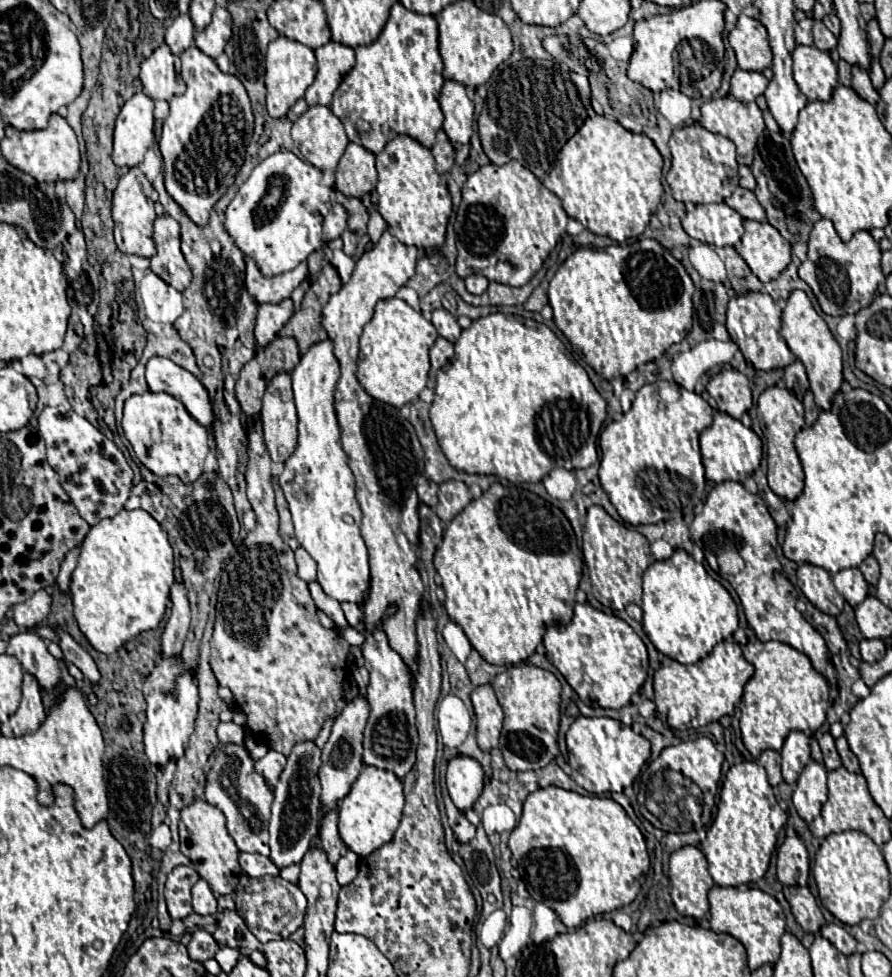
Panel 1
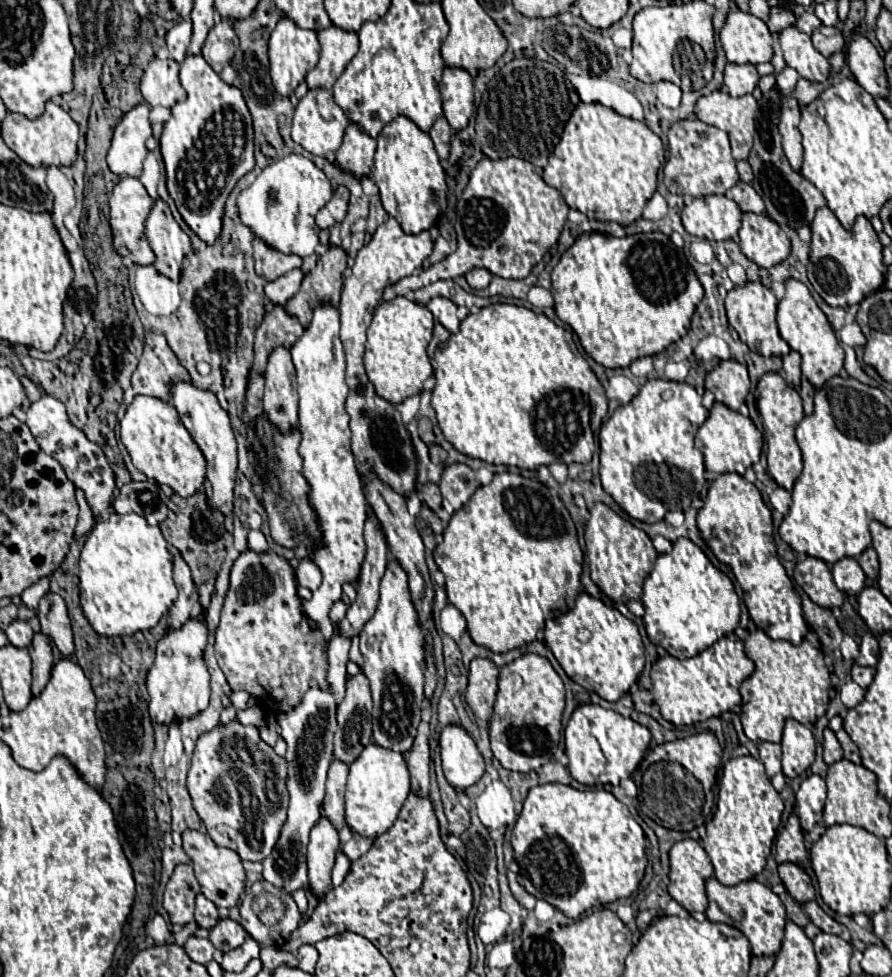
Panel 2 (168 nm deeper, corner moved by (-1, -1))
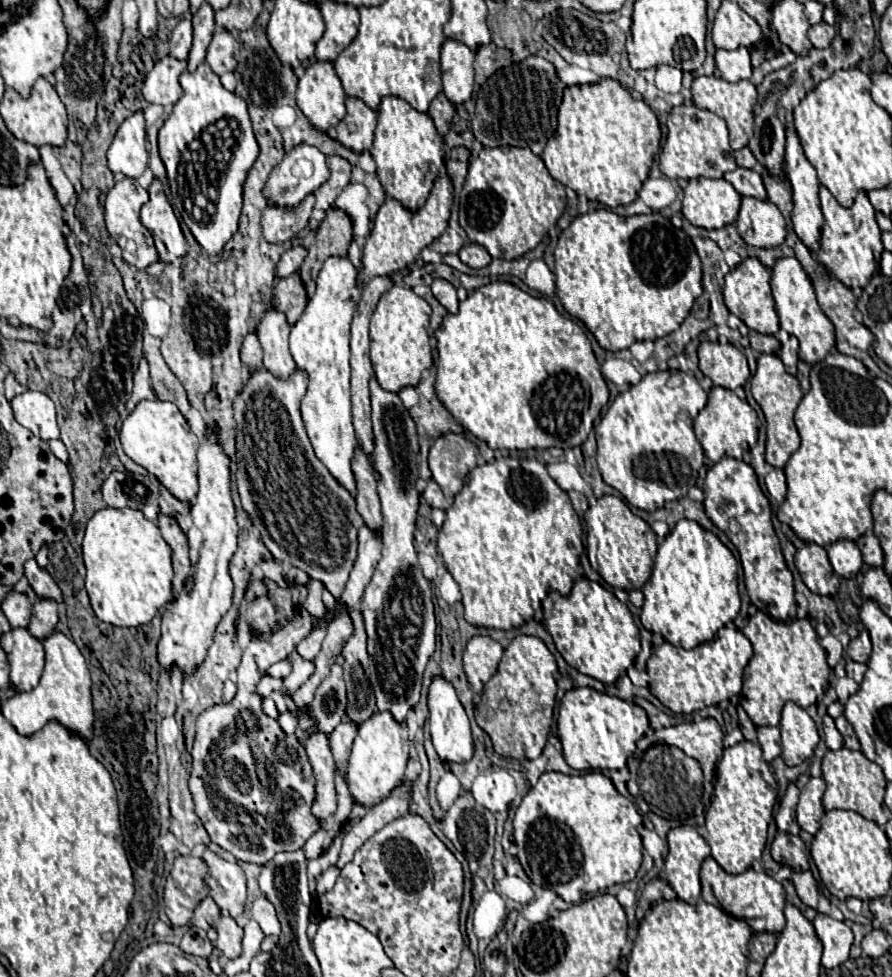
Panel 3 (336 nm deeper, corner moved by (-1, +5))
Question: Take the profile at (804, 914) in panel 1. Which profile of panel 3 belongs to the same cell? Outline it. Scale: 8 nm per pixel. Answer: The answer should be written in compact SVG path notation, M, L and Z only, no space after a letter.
M776 832L770 852L772 852L772 858L780 862L782 866L808 870L808 854L806 854L806 846L800 836Z

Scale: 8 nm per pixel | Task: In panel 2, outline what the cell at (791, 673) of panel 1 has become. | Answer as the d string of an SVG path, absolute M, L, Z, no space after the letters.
M762 630L752 632L744 640L746 656L756 664L754 674L742 682L740 694L742 694L742 728L746 736L758 746L760 742L780 742L782 740L782 730L786 720L798 720L800 724L814 724L820 716L826 714L828 710L828 700L830 700L830 672L826 668L826 660L820 650L816 650L808 640L804 640L800 646L794 646L786 640L772 640L768 638Z

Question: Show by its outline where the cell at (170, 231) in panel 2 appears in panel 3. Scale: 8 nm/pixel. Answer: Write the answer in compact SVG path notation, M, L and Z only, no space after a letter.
M154 178L148 188L150 200L142 206L142 224L150 230L162 262L174 262L188 252L188 242L182 234L180 222L162 190L162 182Z

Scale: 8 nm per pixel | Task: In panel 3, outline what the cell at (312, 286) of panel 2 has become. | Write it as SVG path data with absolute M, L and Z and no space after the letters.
M328 208L326 218L322 220L314 244L308 248L308 256L302 262L300 274L306 286L308 296L314 294L316 276L326 260L326 256L346 256L348 244L352 240L352 220L340 208Z

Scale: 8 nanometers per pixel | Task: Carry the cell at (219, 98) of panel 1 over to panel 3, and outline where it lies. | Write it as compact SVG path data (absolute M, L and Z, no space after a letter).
M200 64L196 72L184 72L180 86L184 94L158 132L160 158L168 170L172 204L202 250L208 256L216 256L238 230L242 186L260 148L252 132L246 102L228 92L208 64Z

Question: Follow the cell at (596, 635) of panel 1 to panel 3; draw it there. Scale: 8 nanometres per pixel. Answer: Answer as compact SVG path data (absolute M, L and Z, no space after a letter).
M580 578L574 582L568 596L550 592L542 600L542 608L544 626L552 634L558 652L570 666L574 660L574 668L582 674L604 684L614 684L616 678L634 664L634 658L640 652L640 634L632 614L626 604L598 582Z

